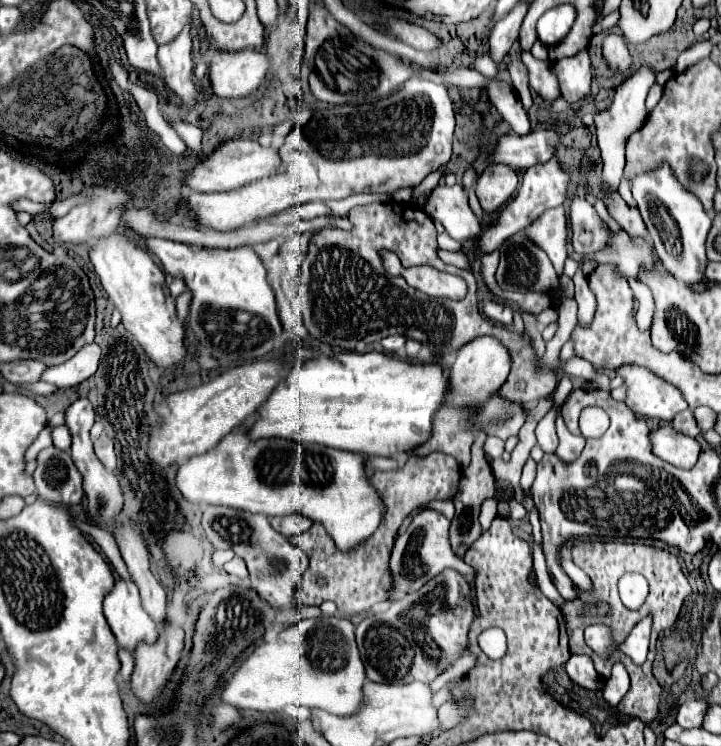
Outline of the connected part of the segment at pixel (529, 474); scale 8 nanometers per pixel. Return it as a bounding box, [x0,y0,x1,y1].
[521,457,537,497]

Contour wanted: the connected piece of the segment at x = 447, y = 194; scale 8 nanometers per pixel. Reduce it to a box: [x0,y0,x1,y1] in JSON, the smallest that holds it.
[423,185,481,243]

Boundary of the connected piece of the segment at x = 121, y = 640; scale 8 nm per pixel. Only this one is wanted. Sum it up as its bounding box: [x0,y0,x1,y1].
[103,579,159,653]

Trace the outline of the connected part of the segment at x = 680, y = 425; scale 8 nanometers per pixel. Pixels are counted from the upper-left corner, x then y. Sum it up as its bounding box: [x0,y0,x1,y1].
[671,409,701,437]

